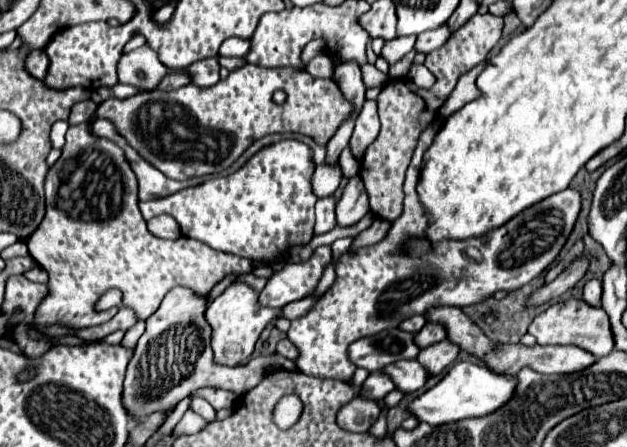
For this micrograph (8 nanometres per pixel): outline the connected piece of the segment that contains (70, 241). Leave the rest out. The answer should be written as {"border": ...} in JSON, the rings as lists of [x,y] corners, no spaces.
{"border":[[[90,124],[70,126],[66,132],[66,144],[62,148],[62,156],[54,166],[50,166],[46,174],[46,216],[40,222],[38,230],[26,240],[30,256],[48,272],[50,294],[42,300],[36,310],[36,320],[42,326],[50,322],[64,322],[70,328],[88,328],[96,324],[104,324],[118,312],[116,308],[106,312],[94,312],[94,304],[98,298],[110,290],[118,288],[124,294],[122,304],[136,312],[136,318],[146,320],[152,316],[162,298],[174,286],[188,286],[196,294],[208,294],[216,282],[220,282],[226,274],[240,272],[246,274],[252,270],[252,262],[246,258],[238,258],[234,254],[224,254],[208,248],[206,244],[190,238],[178,240],[162,240],[148,232],[146,222],[138,210],[138,182],[132,172],[122,148],[106,138],[98,138],[90,132]]]}

